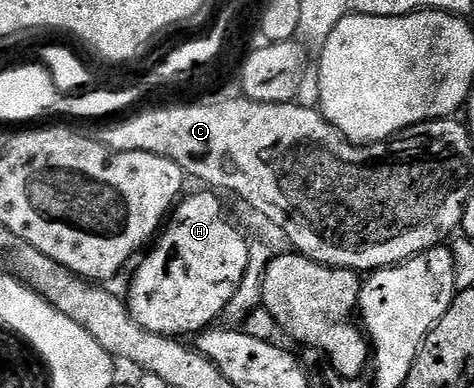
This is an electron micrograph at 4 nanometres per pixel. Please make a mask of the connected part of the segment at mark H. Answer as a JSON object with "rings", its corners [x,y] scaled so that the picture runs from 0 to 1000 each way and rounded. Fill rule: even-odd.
{"rings":[[[443,490],[426,492],[435,495],[409,495],[401,508],[395,503],[378,513],[348,570],[329,626],[306,652],[308,673],[285,696],[283,714],[274,722],[270,791],[278,820],[321,861],[392,871],[399,856],[416,861],[445,843],[458,827],[451,822],[475,807],[523,696],[525,624],[519,598],[485,570],[485,557],[468,528],[466,503]]]}

